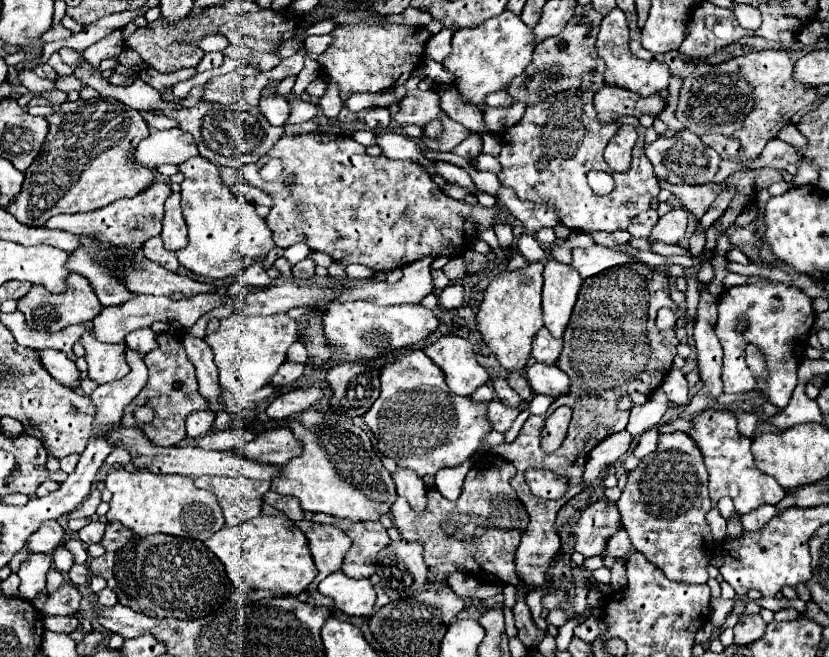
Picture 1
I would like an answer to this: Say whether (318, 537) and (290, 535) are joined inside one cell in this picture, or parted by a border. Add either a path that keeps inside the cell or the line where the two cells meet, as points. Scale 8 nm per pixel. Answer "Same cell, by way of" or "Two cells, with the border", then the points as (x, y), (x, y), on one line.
Two cells, with the border (295, 521), (295, 524), (305, 533), (311, 556), (318, 570), (317, 577), (311, 582), (308, 590)

